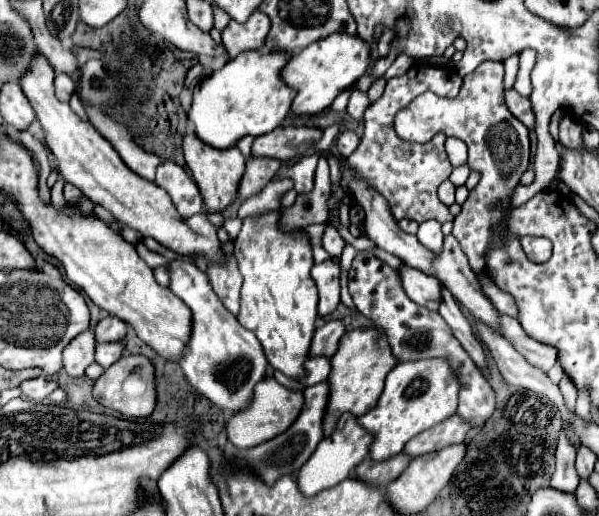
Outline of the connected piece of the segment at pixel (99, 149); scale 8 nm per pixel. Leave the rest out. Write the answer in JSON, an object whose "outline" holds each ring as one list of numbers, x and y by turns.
{"outline":[[37,54,31,70,19,80,19,86,29,98,43,130,47,132,45,144,57,156,61,176,75,184,89,200,105,206,121,224,141,232,143,236,155,238,161,246,181,256,203,256,207,264,223,264,227,256,223,254,221,242,217,238,217,228,207,220,207,216,199,212,183,220,163,188,131,172,115,148,101,134,97,134,97,130,87,120,81,120,69,108,69,104,55,98,53,78,55,72,51,70,49,62]]}

